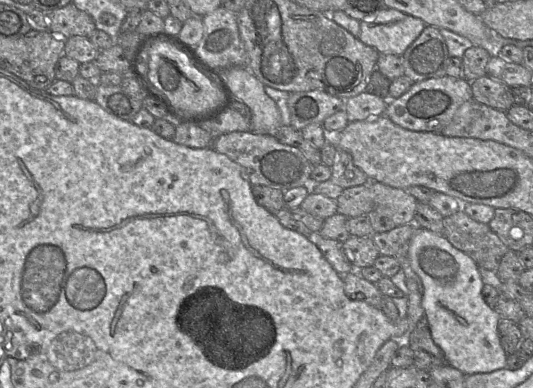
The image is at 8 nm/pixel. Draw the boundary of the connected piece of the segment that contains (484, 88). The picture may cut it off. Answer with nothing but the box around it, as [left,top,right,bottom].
[471,75,515,112]

